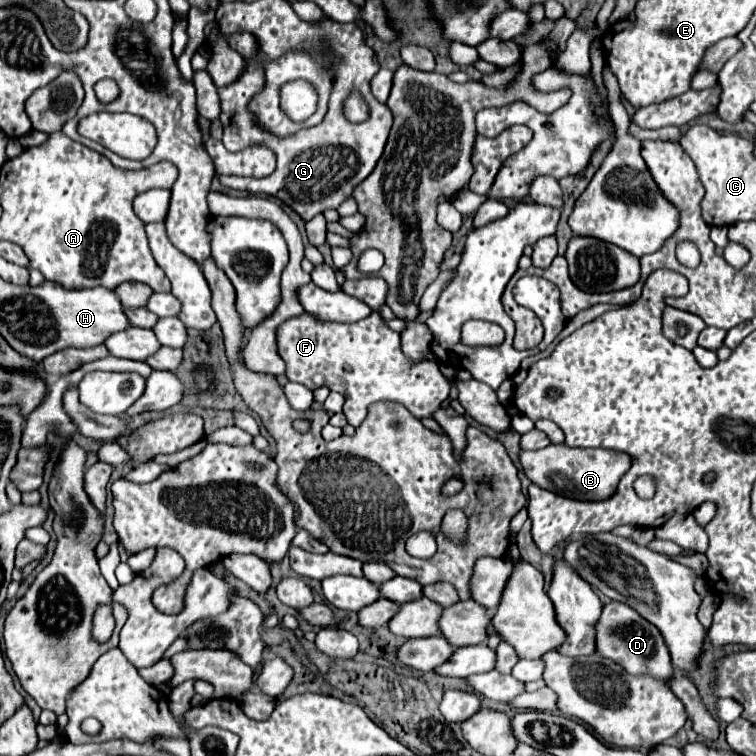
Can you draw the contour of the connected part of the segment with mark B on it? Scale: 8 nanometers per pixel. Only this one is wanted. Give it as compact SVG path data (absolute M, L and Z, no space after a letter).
M565 443L549 445L539 450L521 452L521 465L527 477L557 495L573 497L579 501L603 501L609 499L619 485L619 479L629 471L631 457L627 453L609 451L609 449L573 449Z

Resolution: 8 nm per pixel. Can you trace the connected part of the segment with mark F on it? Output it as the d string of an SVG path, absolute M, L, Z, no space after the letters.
M363 277L357 281L345 281L341 285L341 289L347 294L351 294L357 299L361 299L363 303L367 303L373 311L367 319L357 321L353 325L337 325L337 323L321 323L315 321L309 315L299 315L293 317L289 321L285 321L285 325L281 325L277 329L277 345L279 345L279 353L287 363L287 379L301 383L309 389L317 389L321 385L329 387L331 391L337 391L345 397L345 405L343 405L343 413L347 422L359 427L362 421L367 417L367 407L375 401L395 401L405 405L417 419L421 417L431 417L431 413L447 399L449 395L449 381L443 377L439 365L435 361L421 361L421 363L413 363L409 361L403 353L401 353L400 333L393 331L387 327L385 319L379 315L379 307L385 303L385 295L387 295L387 285L385 281L381 281L381 277Z

